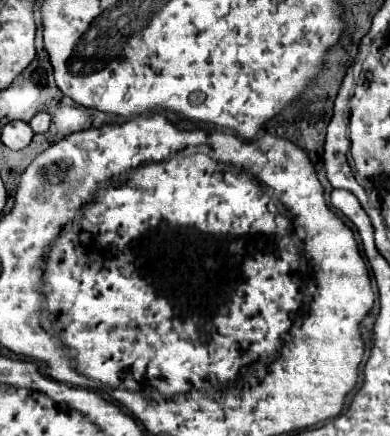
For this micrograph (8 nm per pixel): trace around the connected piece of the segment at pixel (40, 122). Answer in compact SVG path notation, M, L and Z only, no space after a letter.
M37 112L37 114L33 116L33 120L29 122L29 126L33 128L35 134L47 132L47 130L49 130L49 124L51 124L51 114L47 114L47 112Z

